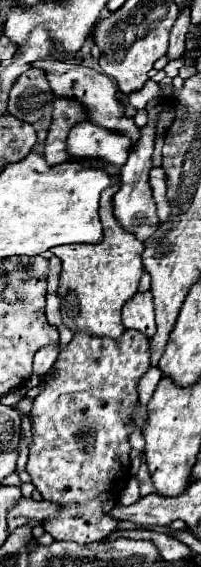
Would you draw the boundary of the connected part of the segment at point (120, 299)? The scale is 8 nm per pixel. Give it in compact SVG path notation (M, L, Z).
M107 162L105 166L107 172L117 178L117 184L107 188L101 196L103 242L97 246L55 246L51 252L63 264L57 288L63 324L75 334L87 332L97 338L115 340L125 332L125 326L121 324L121 308L137 292L137 284L143 274L143 244L133 234L125 232L113 218L111 198L119 190L119 168Z

